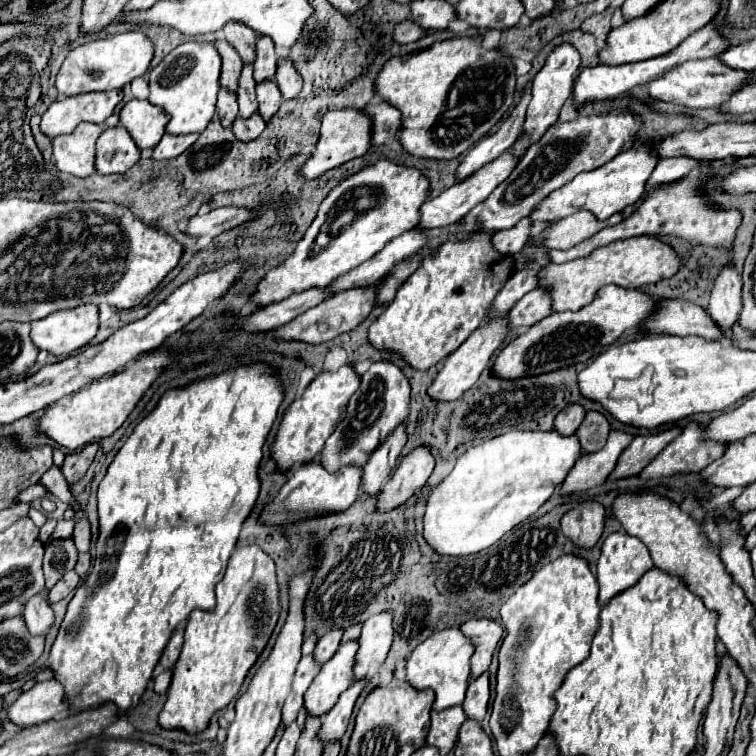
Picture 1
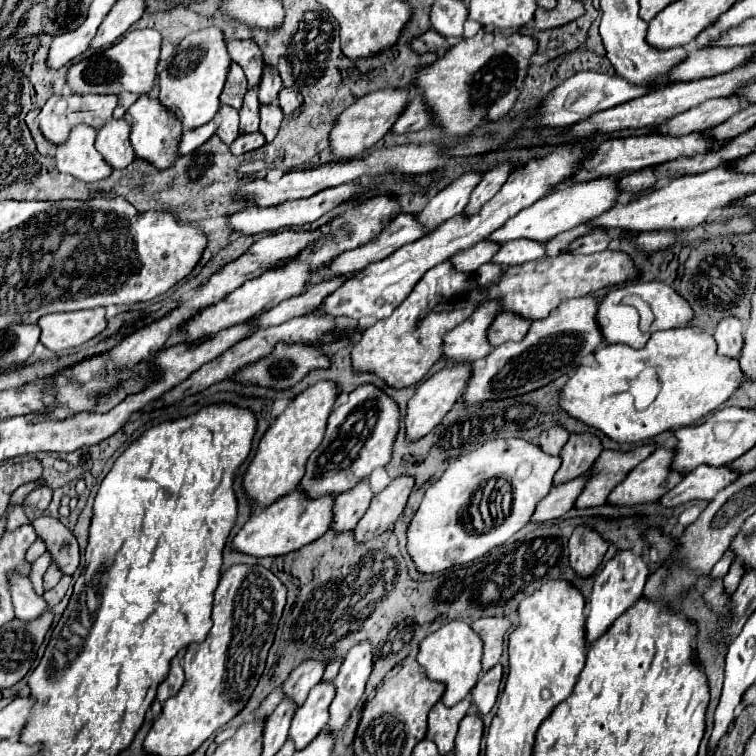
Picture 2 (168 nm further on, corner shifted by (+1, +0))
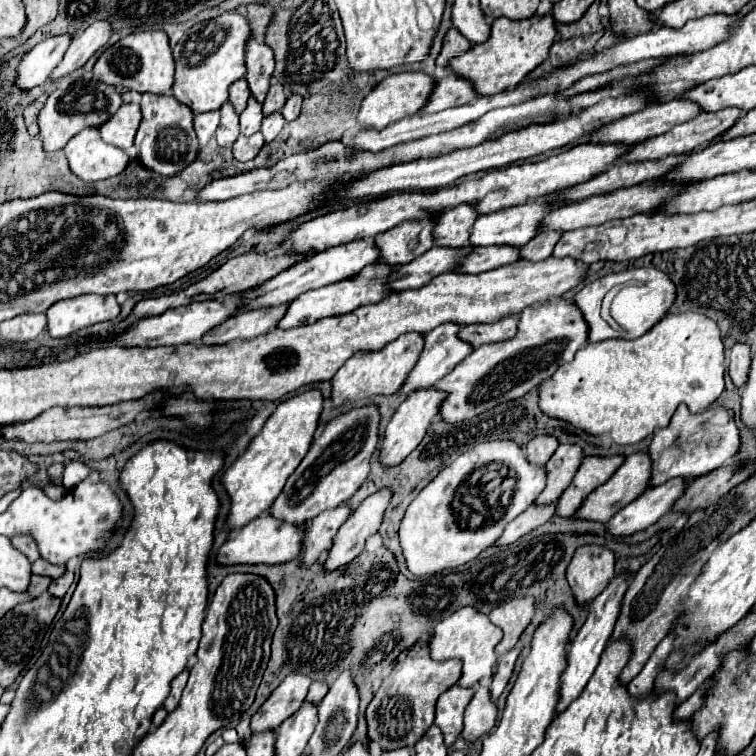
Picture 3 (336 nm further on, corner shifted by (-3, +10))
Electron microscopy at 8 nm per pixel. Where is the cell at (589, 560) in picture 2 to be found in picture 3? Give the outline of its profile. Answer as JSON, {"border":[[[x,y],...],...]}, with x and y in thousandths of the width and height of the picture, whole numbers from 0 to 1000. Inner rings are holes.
{"border":[[[770,722],[759,733],[749,762],[762,799],[780,799],[812,765],[812,733],[799,722]]]}

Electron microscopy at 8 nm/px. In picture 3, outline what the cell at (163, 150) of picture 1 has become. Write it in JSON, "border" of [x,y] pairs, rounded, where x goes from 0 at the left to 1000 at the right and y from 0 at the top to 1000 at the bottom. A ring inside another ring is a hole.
{"border":[[[272,148],[272,151],[259,151],[257,153],[257,169],[265,185],[265,193],[270,193],[286,175],[288,169],[288,159],[291,159],[291,148]]]}

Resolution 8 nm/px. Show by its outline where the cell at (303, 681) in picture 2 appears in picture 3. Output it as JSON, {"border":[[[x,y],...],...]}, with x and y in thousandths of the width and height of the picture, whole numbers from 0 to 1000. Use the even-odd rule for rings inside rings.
{"border":[[[386,889],[384,894],[378,894],[378,899],[360,915],[360,921],[347,931],[347,937],[331,950],[333,971],[365,966],[378,950],[394,942],[410,905],[413,899],[402,892]]]}

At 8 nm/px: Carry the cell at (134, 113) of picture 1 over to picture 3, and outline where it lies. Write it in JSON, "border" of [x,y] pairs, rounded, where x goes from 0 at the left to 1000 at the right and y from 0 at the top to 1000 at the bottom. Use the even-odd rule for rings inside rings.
{"border":[[[188,127],[188,161],[177,185],[183,214],[212,233],[230,233],[241,228],[262,206],[262,183],[254,167],[257,151],[230,127]]]}

